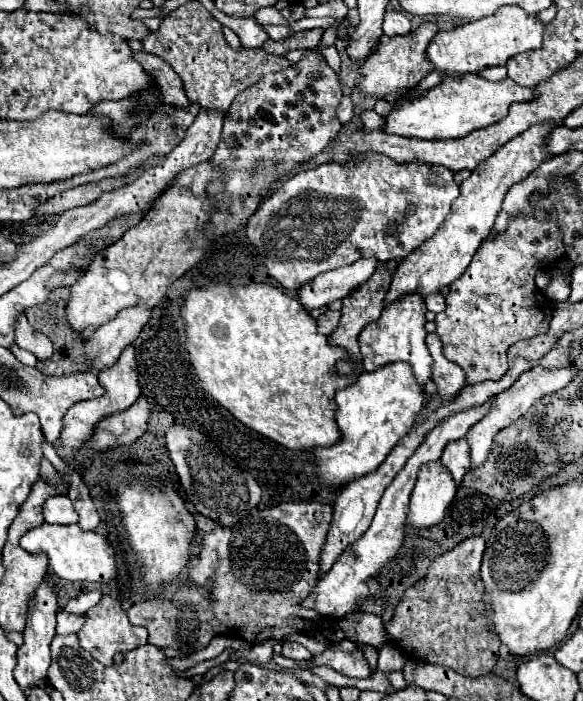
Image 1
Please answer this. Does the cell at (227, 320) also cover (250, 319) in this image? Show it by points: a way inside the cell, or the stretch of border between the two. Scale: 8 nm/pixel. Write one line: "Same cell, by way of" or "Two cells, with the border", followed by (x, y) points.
Same cell, by way of (239, 323)

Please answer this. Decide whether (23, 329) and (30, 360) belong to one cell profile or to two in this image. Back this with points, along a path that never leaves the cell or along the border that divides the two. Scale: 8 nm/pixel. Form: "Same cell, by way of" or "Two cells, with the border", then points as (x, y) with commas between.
Two cells, with the border (16, 343), (19, 348), (34, 354), (38, 361)

